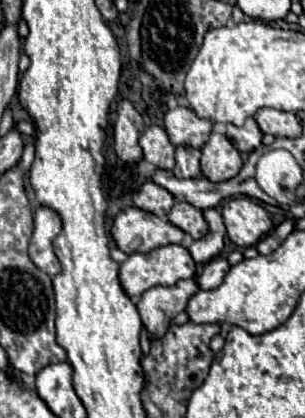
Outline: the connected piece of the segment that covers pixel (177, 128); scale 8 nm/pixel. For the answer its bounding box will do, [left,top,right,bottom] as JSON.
[165,106,213,148]

